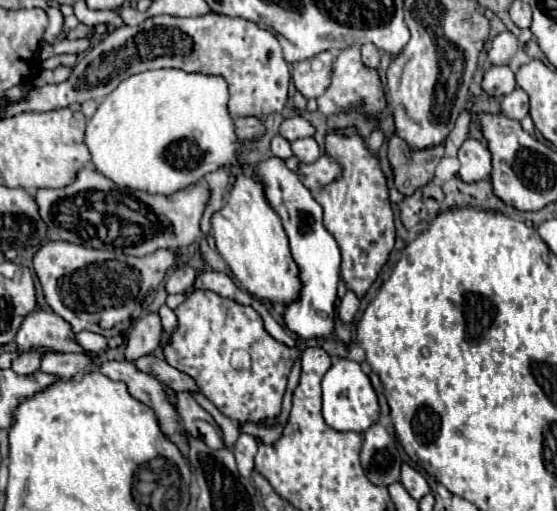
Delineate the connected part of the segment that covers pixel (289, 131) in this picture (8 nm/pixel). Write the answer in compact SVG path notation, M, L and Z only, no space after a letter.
M292 116L292 118L286 118L280 126L280 134L286 138L286 140L298 140L298 138L306 138L306 136L314 136L314 126L302 118L302 116Z

